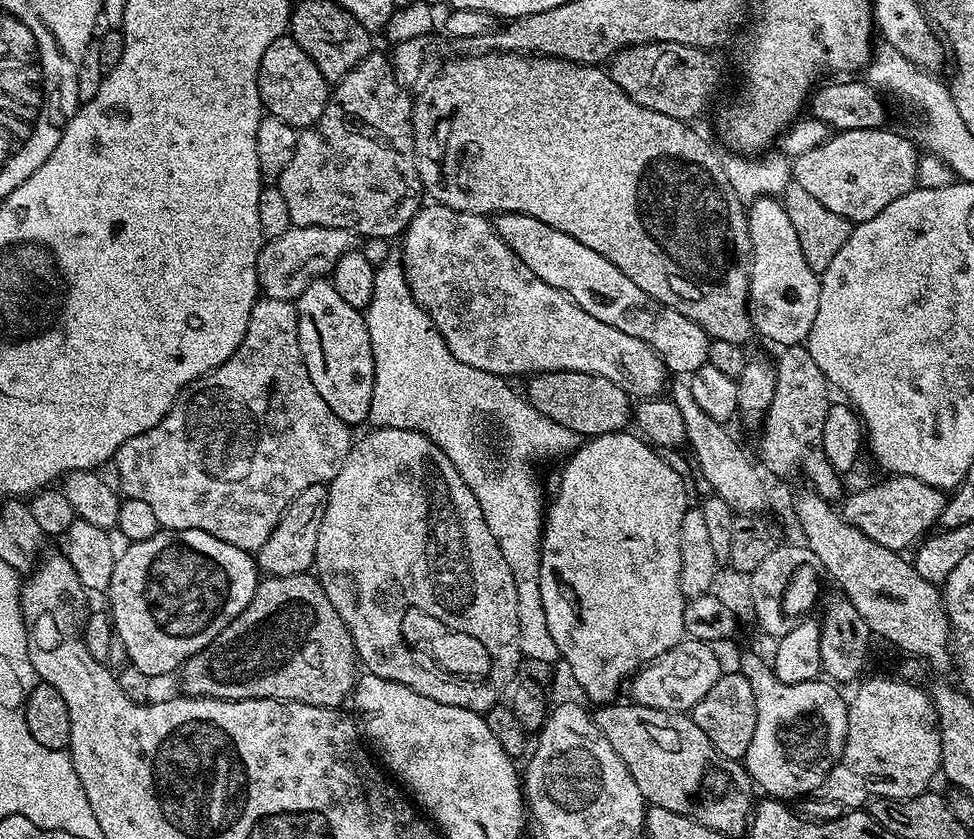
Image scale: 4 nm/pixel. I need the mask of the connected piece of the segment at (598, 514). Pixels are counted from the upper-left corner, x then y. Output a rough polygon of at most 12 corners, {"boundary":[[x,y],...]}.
{"boundary":[[631,431],[540,534],[560,660],[603,706],[685,639],[684,480]]}

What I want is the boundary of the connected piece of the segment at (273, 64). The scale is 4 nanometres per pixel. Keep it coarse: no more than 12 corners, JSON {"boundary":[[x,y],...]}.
{"boundary":[[288,34],[262,54],[263,111],[315,126],[330,81]]}

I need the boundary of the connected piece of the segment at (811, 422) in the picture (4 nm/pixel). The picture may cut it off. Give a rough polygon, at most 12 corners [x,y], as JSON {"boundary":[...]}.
{"boundary":[[804,344],[774,360],[760,444],[774,475],[801,472],[839,501],[822,450],[830,385]]}

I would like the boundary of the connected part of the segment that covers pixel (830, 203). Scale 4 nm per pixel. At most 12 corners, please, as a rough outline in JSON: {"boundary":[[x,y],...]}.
{"boundary":[[883,127],[836,132],[793,181],[859,222],[917,187],[921,159]]}

